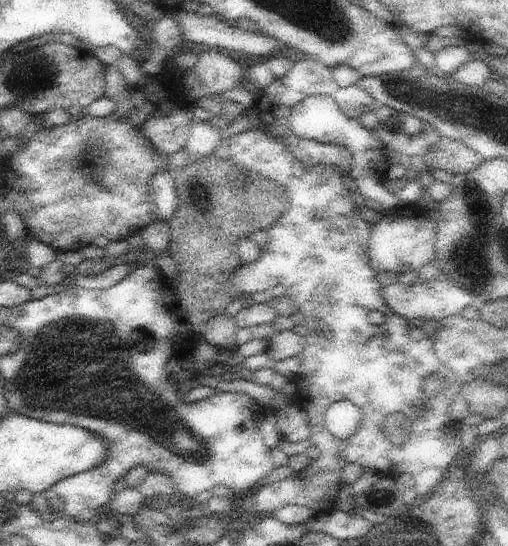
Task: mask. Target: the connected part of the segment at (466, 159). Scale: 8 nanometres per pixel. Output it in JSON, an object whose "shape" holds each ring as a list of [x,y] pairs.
{"shape":[[[442,136],[429,152],[428,165],[431,169],[439,168],[456,175],[475,171],[483,160],[464,143]]]}

